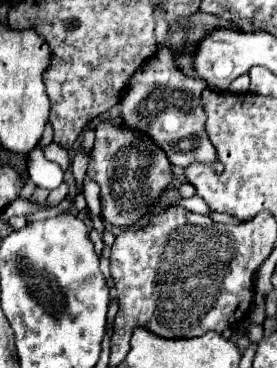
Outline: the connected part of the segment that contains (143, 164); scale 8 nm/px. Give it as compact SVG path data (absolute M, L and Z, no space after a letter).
M104 120L96 128L88 176L100 186L102 220L124 230L136 226L144 216L152 214L152 208L174 180L166 152L148 134L132 130L126 124L116 124L114 120Z

